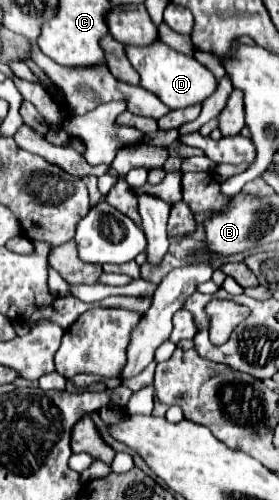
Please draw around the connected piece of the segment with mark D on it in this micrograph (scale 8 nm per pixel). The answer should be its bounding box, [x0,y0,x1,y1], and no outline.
[125,40,217,110]

